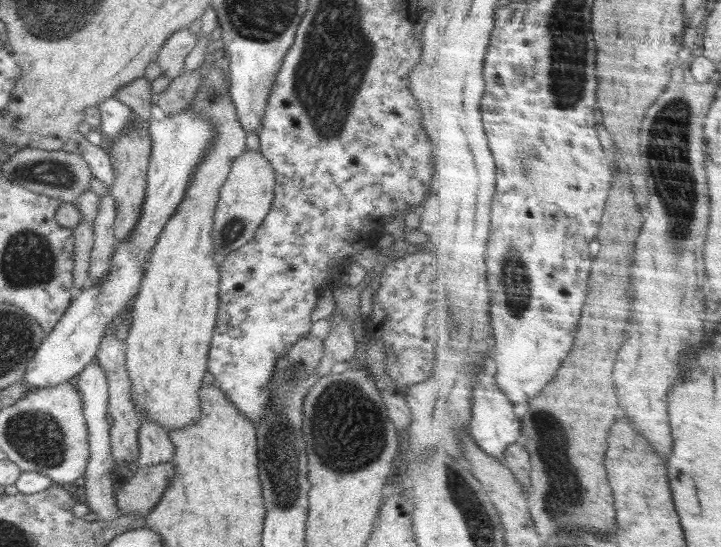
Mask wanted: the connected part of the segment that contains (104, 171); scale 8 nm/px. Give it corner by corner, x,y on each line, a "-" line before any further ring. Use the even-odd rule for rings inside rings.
76,134
75,137
78,142
78,148
74,152
82,156
89,164
95,178
99,178
106,187
110,188
114,182
114,169
106,148
90,143
80,134

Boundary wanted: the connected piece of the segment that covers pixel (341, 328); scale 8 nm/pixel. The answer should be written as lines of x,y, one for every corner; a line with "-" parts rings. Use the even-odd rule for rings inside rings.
344,318
334,327
331,338
323,343
324,356
320,359
320,366
316,368
314,375
319,378
330,373
330,368
337,362
349,362
349,359
355,356
355,352
360,347
356,344
353,332
347,332
352,329
350,322

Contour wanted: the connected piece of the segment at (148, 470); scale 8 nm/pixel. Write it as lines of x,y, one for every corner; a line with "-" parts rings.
171,462
135,467
133,475
116,488
116,504
122,515
147,517
158,504
175,470

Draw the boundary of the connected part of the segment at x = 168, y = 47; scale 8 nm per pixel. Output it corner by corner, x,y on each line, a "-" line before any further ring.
184,28
173,32
169,37
157,52
157,62
163,74
174,80
183,73
186,57
196,47
197,35

